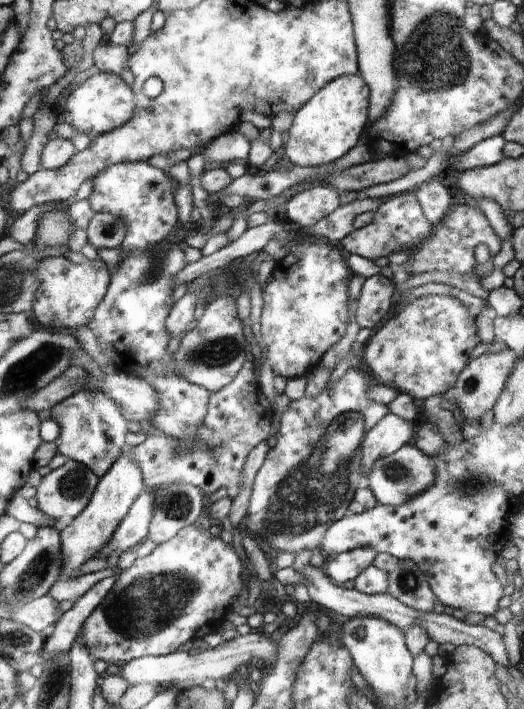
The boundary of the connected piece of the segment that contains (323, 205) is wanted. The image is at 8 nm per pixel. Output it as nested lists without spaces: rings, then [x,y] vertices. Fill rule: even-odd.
[[[328,185],[300,191],[286,200],[286,216],[298,229],[314,226],[340,206],[339,193]]]

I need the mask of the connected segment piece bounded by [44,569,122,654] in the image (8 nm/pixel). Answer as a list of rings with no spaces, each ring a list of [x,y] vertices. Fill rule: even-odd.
[[[116,569],[112,576],[97,582],[86,594],[77,598],[72,608],[63,612],[60,620],[55,624],[54,635],[50,640],[44,641],[46,642],[46,654],[66,652],[66,650],[72,648],[72,644],[75,643],[77,637],[80,636],[80,632],[82,632],[84,621],[112,590],[115,580],[121,572],[122,570]]]

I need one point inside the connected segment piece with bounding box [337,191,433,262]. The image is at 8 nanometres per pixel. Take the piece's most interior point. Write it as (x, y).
(398, 225)

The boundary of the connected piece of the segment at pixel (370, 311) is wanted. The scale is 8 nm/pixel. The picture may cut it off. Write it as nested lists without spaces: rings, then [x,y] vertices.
[[[382,274],[368,277],[361,288],[356,310],[356,320],[360,328],[374,328],[382,318],[393,310],[395,285]]]

